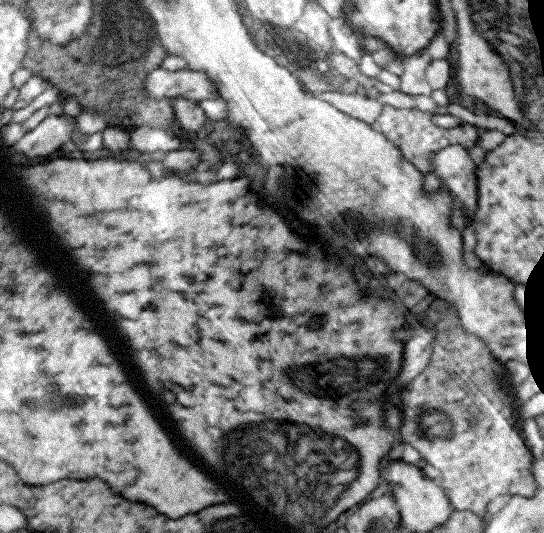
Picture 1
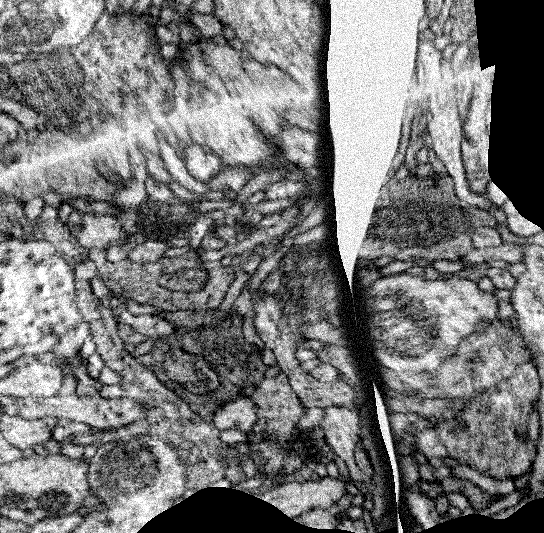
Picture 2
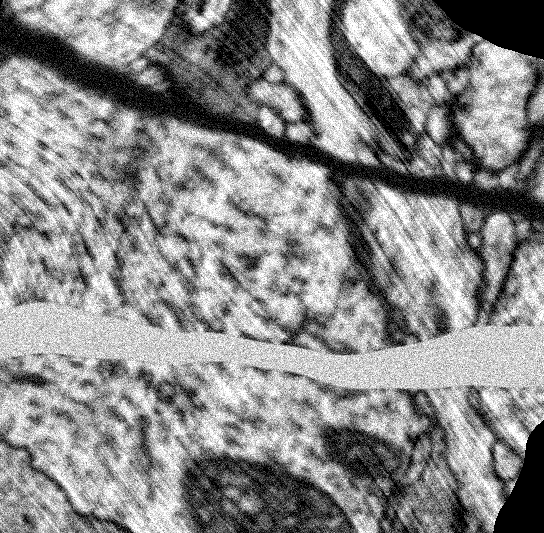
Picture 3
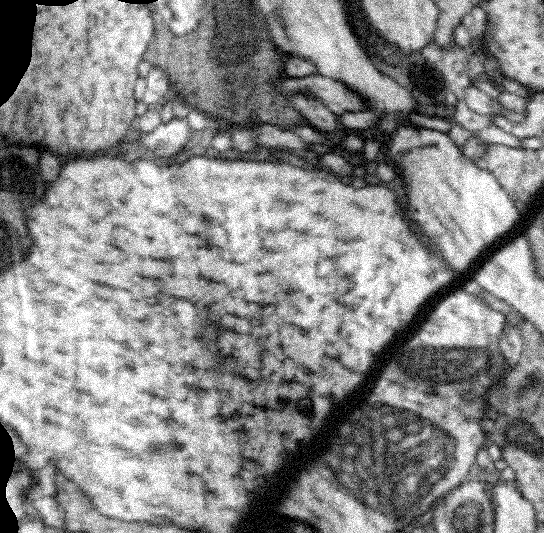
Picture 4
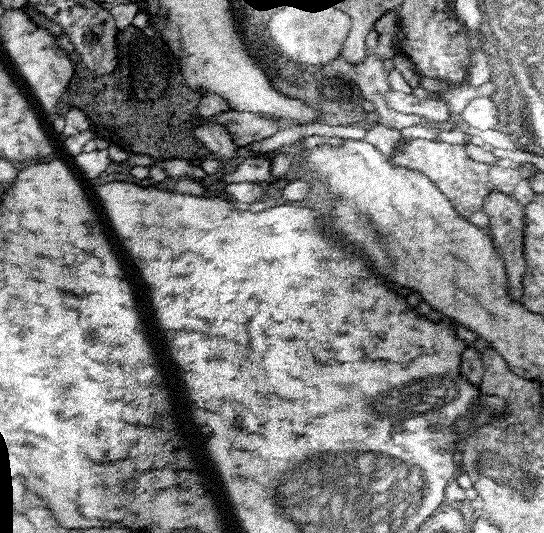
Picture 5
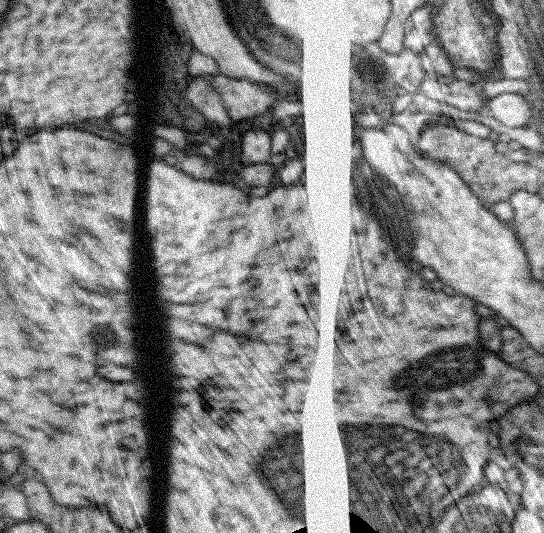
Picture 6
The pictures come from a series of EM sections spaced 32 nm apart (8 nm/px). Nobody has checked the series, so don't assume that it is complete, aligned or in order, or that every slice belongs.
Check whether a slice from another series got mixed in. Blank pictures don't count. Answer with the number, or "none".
2

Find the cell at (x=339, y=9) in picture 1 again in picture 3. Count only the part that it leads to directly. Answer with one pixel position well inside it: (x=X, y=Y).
(x=436, y=87)

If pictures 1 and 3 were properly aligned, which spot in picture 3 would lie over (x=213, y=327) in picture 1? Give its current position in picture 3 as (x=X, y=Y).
(x=239, y=314)

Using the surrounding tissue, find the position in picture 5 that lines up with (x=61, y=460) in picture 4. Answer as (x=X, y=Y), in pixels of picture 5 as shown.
(x=26, y=477)

